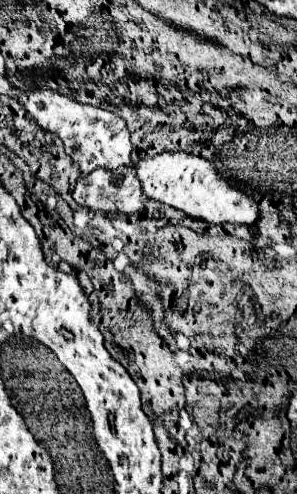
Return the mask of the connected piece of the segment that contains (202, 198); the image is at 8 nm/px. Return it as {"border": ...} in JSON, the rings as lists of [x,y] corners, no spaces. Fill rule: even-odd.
{"border":[[[182,151],[160,153],[152,157],[152,161],[136,163],[136,167],[144,195],[170,207],[176,207],[190,217],[204,219],[208,223],[248,223],[248,225],[252,225],[258,217],[256,203],[246,193],[238,191],[238,187],[224,181],[216,173],[214,163],[206,161],[204,157],[188,155]]]}

